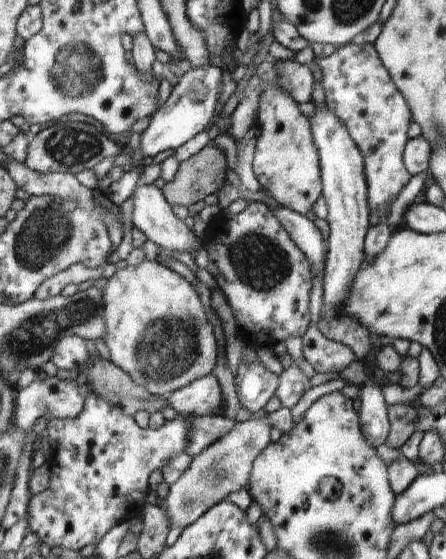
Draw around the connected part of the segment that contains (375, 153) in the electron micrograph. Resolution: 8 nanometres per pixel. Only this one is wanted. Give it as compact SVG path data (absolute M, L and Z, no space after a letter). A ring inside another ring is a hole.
M349 43L315 61L322 71L321 84L328 109L347 127L366 161L370 209L384 219L389 214L384 213L386 205L390 205L410 181L411 172L402 163L402 151L408 143L410 107L382 65L374 44Z

